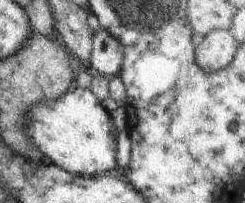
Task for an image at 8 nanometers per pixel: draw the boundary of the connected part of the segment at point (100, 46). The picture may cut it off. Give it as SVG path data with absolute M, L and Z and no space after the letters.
M102 28L94 32L92 40L90 69L107 78L116 77L121 71L124 58L122 43Z

